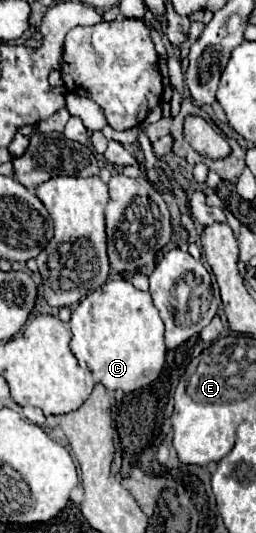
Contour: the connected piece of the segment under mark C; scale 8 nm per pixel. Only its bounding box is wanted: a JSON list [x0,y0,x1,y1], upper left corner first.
[70,279,166,393]

